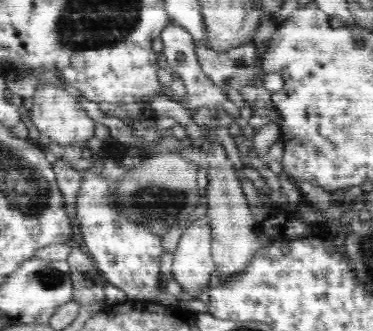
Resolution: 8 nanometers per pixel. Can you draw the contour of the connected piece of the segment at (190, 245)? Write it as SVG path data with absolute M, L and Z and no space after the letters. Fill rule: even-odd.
M206 213L184 229L173 253L171 276L183 290L195 296L207 290L215 270L211 240L210 219Z

